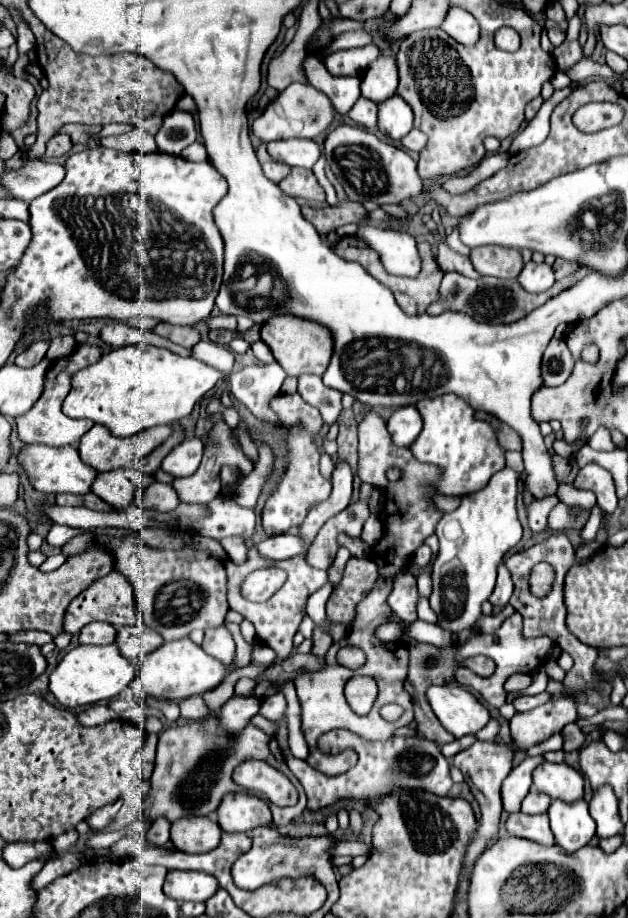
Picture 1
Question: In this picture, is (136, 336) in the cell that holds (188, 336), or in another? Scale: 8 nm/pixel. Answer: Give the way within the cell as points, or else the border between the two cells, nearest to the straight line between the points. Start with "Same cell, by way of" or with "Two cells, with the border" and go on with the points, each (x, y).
Two cells, with the border (153, 331), (154, 333), (157, 333), (159, 336), (169, 339), (173, 344), (178, 344), (182, 347), (191, 350)

